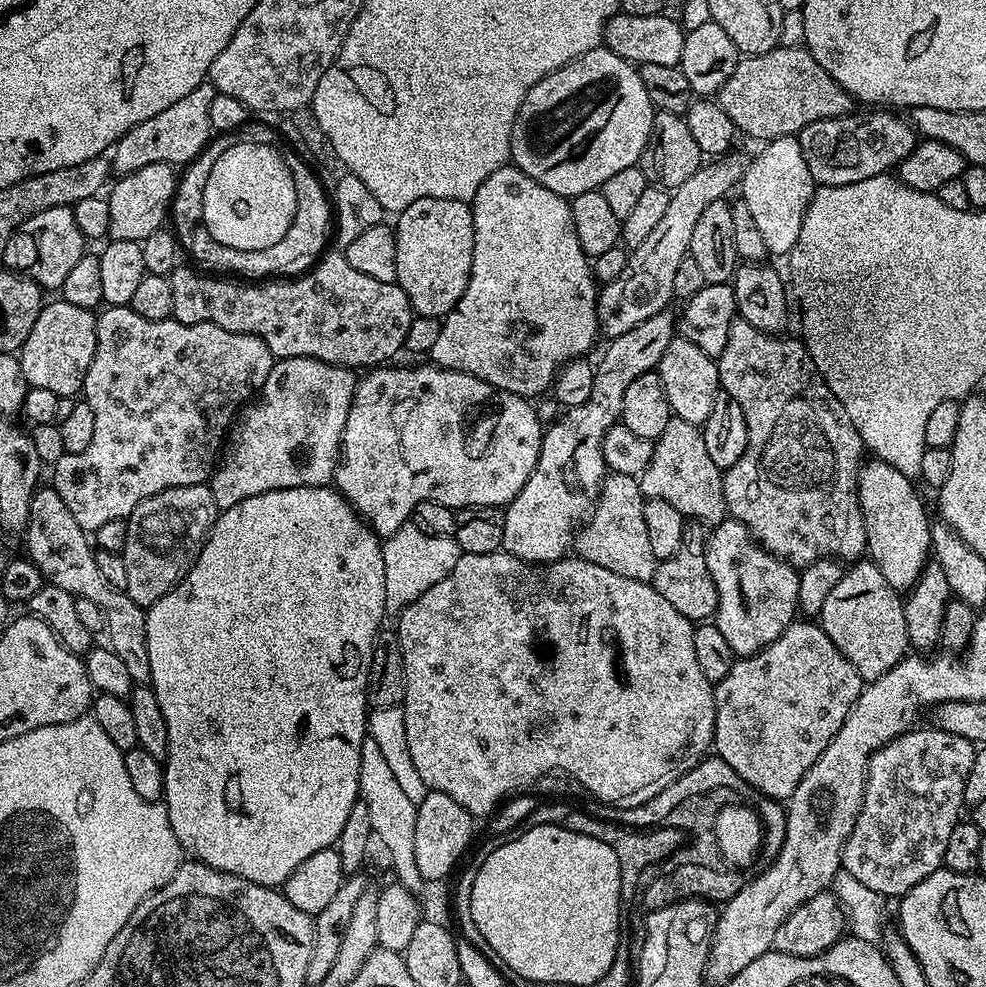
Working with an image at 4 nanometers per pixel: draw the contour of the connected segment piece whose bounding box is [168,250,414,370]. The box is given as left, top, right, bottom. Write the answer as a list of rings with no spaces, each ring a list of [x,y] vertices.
[[[340,250],[329,251],[315,267],[295,278],[276,278],[271,282],[237,282],[216,274],[199,276],[195,271],[199,272],[195,267],[181,266],[168,277],[174,293],[172,319],[183,324],[213,324],[222,326],[222,330],[257,336],[266,342],[273,357],[281,360],[313,356],[327,364],[353,370],[371,370],[387,365],[391,356],[401,355],[406,330],[410,330],[414,315],[412,303],[399,284],[377,282],[375,278],[354,270]]]

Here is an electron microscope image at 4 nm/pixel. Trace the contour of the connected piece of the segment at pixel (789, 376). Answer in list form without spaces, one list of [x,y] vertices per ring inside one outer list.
[[[737,318],[730,326],[726,350],[722,350],[716,360],[721,389],[742,406],[748,431],[742,458],[723,473],[728,516],[742,522],[760,547],[787,564],[803,566],[829,558],[856,562],[865,555],[868,546],[856,493],[856,479],[866,449],[842,402],[834,398],[822,374],[818,374],[803,339],[787,340],[786,337],[763,332]]]

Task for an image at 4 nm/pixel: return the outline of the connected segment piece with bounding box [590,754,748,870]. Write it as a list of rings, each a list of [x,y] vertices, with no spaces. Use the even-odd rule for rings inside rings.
[[[712,754],[700,761],[686,774],[682,774],[666,790],[654,794],[642,806],[633,808],[613,808],[611,804],[593,803],[591,815],[598,820],[607,820],[633,830],[650,828],[676,828],[690,839],[666,861],[667,870],[678,870],[678,866],[717,867],[721,863],[719,844],[714,830],[716,816],[728,805],[740,805],[747,782],[734,772],[719,756]]]

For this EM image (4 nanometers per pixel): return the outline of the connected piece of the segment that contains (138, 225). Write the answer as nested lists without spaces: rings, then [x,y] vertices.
[[[171,164],[142,166],[128,176],[119,177],[111,185],[106,199],[110,206],[110,230],[108,236],[114,240],[135,240],[137,242],[150,238],[154,230],[165,227],[170,216],[172,199],[176,193],[178,172]]]

